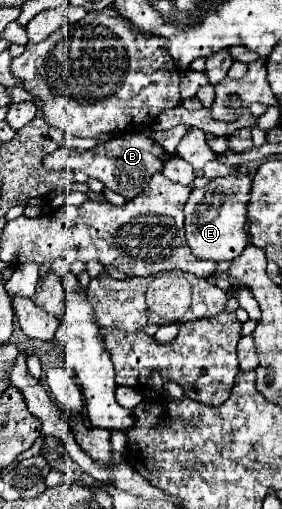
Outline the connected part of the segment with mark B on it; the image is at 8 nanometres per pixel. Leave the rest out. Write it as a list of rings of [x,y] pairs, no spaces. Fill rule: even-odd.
[[[128,132],[124,136],[112,138],[104,144],[98,144],[92,150],[72,150],[66,146],[60,146],[52,154],[44,156],[44,168],[46,170],[82,170],[92,178],[98,178],[106,188],[112,188],[114,192],[122,194],[126,200],[132,196],[138,196],[142,188],[148,184],[152,174],[164,168],[164,160],[168,160],[170,154],[166,154],[154,140],[150,140],[144,134]]]

